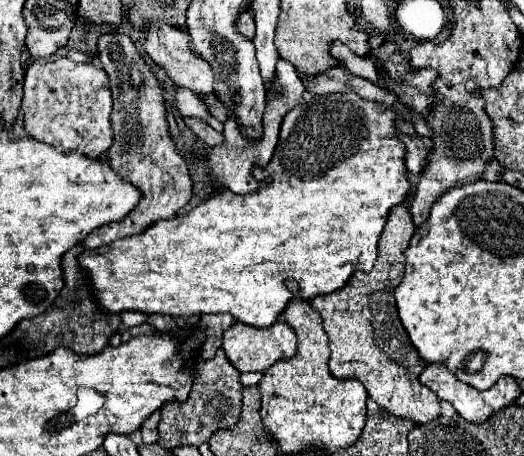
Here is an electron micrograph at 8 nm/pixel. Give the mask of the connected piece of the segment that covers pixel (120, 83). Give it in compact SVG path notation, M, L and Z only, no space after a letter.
M121 32L99 36L99 60L109 76L113 92L113 144L107 150L107 160L111 168L121 176L121 180L137 186L141 200L123 220L105 224L103 228L97 228L93 234L89 234L83 240L83 246L87 250L107 246L117 238L139 234L157 220L173 218L191 200L193 194L193 182L187 162L179 154L169 134L165 90L153 74L151 64L145 62L145 58L137 52L135 42Z

